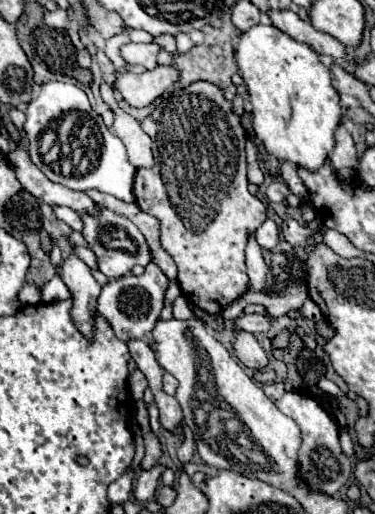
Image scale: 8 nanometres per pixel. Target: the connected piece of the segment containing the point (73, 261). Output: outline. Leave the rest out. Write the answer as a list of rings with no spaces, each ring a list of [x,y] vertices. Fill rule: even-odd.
[[[70,253],[62,265],[62,281],[72,291],[72,317],[84,335],[92,337],[92,315],[96,313],[96,295],[100,295],[100,285],[92,275],[92,269],[76,255]]]

